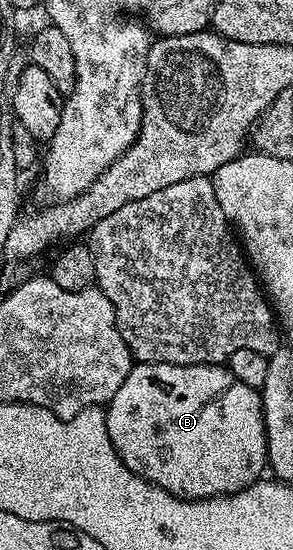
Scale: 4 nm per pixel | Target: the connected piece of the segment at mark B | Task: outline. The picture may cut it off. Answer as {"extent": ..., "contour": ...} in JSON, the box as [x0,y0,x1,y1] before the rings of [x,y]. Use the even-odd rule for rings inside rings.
{"extent":[105,362,268,498],"contour":[[[135,362],[105,409],[120,460],[176,498],[236,494],[260,481],[268,469],[260,391],[237,382],[226,365]]]}

